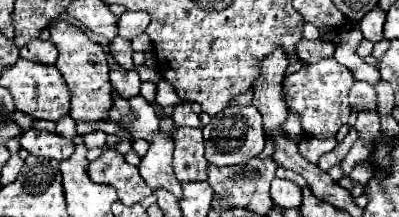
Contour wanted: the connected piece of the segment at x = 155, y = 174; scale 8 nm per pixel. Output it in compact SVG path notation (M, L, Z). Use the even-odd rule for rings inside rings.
M158 131L154 143L150 145L138 169L142 179L150 185L152 191L166 189L176 199L182 199L182 187L180 181L174 177L174 169L172 169L172 151L174 151L174 141Z

